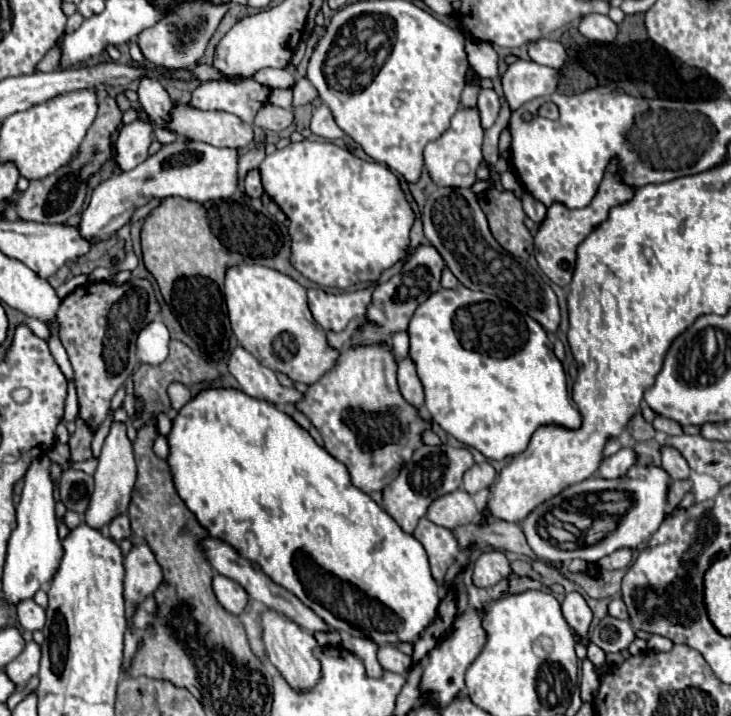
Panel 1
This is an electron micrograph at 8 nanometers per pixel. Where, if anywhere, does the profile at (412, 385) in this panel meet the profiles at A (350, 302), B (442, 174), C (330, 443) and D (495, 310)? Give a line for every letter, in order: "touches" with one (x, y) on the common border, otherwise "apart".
A: apart
B: apart
C: touches (399, 391)
D: touches (418, 377)

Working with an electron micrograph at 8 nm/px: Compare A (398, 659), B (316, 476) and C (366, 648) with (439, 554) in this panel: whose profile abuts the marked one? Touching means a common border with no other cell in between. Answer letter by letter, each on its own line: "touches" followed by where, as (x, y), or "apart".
A: apart
B: touches (427, 558)
C: apart

